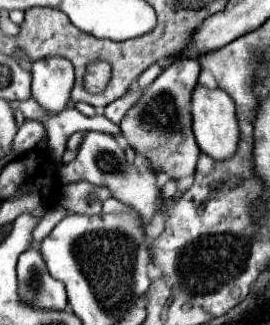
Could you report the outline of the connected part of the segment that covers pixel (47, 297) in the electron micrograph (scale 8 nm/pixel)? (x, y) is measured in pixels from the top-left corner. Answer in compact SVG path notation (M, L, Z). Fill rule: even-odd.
M24 251L18 259L18 295L38 307L66 309L66 289L56 281L44 265L40 251Z

